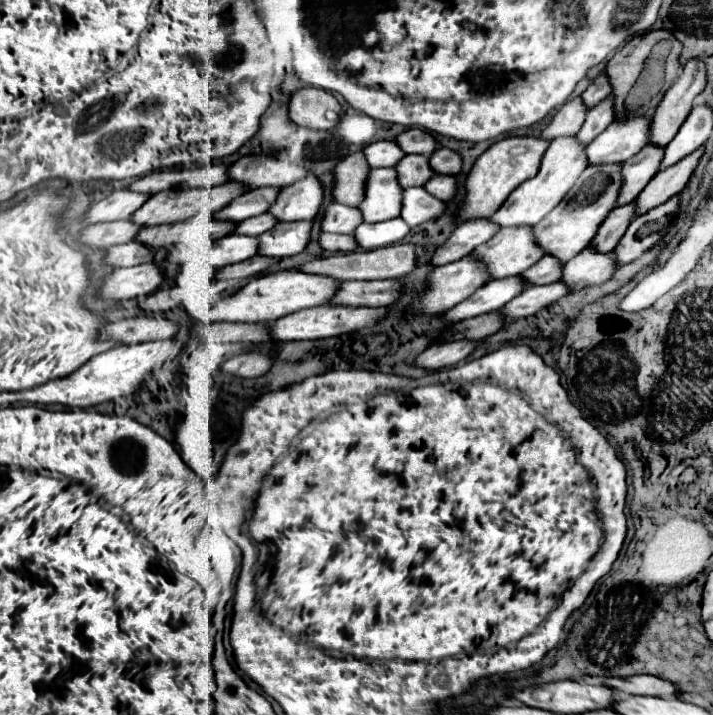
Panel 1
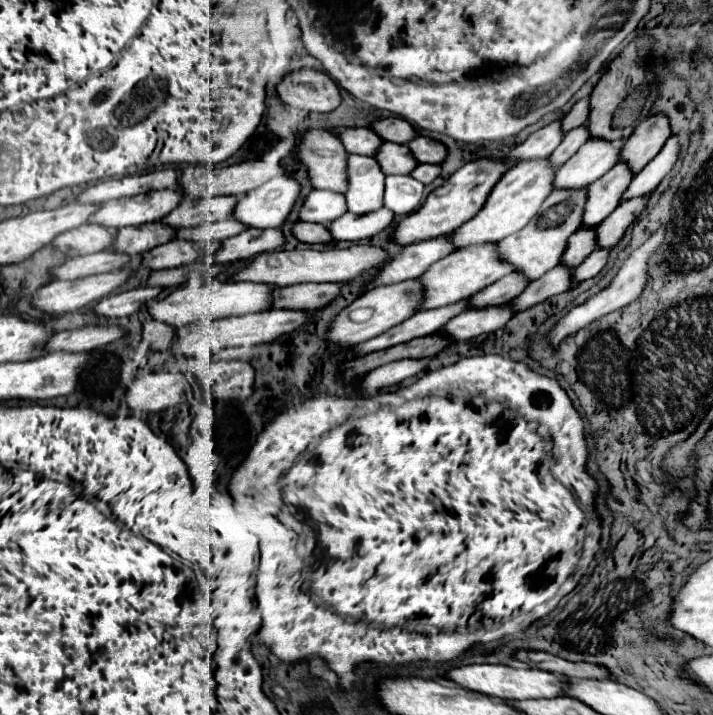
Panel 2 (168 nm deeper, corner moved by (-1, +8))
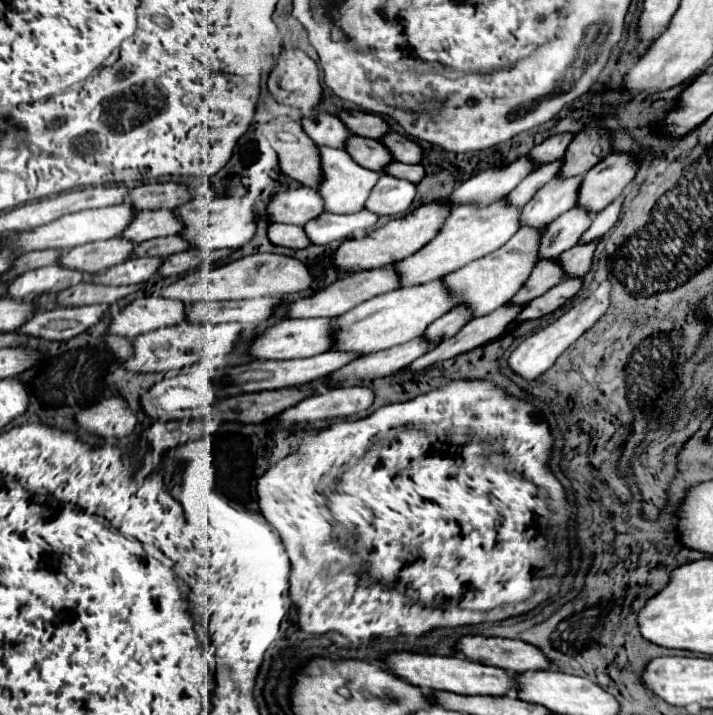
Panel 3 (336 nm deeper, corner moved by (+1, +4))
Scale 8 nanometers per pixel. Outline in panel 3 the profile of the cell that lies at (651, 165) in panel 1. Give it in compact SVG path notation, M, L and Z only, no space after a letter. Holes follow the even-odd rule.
M574 206L566 214L558 216L546 230L546 238L542 238L540 258L556 258L562 252L570 250L578 244L586 228L590 228L594 214L590 214L582 206Z

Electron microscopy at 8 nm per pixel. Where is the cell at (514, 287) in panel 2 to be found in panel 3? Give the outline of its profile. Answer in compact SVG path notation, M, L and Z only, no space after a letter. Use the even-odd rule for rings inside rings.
M458 306L458 308L452 308L450 312L446 312L440 320L432 322L430 328L426 328L424 336L426 338L432 338L432 340L438 340L438 338L452 338L462 326L466 326L472 318L470 318L470 312L468 306Z

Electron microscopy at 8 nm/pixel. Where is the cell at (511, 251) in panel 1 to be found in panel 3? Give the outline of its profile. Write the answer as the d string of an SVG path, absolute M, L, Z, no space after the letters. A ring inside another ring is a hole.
M442 278L418 284L418 286L408 286L408 288L396 288L392 292L380 294L372 300L366 300L346 312L344 316L338 316L334 320L336 328L336 350L348 350L348 352L378 352L384 348L392 348L404 342L410 342L416 336L422 336L424 330L442 314L452 310L458 304L458 298L454 290L450 290Z

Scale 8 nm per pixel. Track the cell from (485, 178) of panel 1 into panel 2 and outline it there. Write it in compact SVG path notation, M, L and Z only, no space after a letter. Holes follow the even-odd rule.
M486 158L464 164L440 188L436 188L416 212L402 218L394 226L392 236L390 236L392 242L396 242L400 246L408 246L414 242L432 240L432 238L440 238L440 236L450 234L452 230L456 230L456 226L460 226L462 222L472 218L480 210L480 206L484 206L484 198L490 194L492 186L500 180L500 176L506 170L508 170L508 166L504 166L502 162L494 162L494 160L486 160Z

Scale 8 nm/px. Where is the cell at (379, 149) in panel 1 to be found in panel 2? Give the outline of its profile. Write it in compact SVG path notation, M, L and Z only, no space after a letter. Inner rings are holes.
M334 128L330 130L336 138L340 138L342 146L350 154L364 154L372 156L380 148L382 140L370 128Z

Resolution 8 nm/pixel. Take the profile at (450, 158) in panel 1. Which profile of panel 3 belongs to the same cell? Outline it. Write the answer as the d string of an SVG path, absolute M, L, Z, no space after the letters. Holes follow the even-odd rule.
M392 132L392 134L384 136L382 142L392 152L394 160L400 160L400 162L406 162L406 164L420 164L422 162L424 150L412 138L408 138L404 134L398 134L398 132Z

